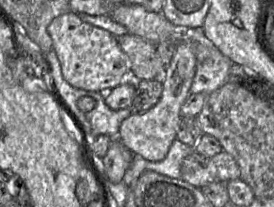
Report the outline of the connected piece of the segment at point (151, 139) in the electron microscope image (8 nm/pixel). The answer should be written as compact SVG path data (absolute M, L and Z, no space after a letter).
M182 40L166 68L162 82L163 91L158 103L144 113L136 113L126 118L120 125L118 139L133 155L140 155L151 162L163 160L176 135L181 120L180 110L191 94L190 88L196 72L195 42Z

